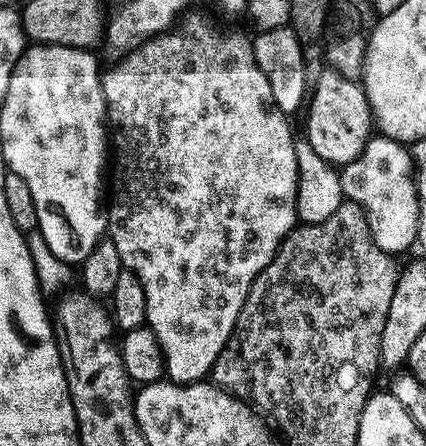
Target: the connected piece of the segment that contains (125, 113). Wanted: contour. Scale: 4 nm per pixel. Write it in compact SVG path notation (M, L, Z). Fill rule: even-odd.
M138 45L132 46L126 54L120 63L113 64L108 71L106 68L101 75L109 139L115 142L115 184L111 191L109 187L111 208L105 211L105 231L113 245L117 245L117 253L121 253L124 268L132 271L145 289L146 326L156 335L163 349L166 378L173 383L198 383L210 376L221 349L225 349L253 281L265 269L265 265L273 261L283 239L297 225L297 139L291 136L288 116L282 111L276 115L167 115L167 83L155 83L155 59L139 59Z

